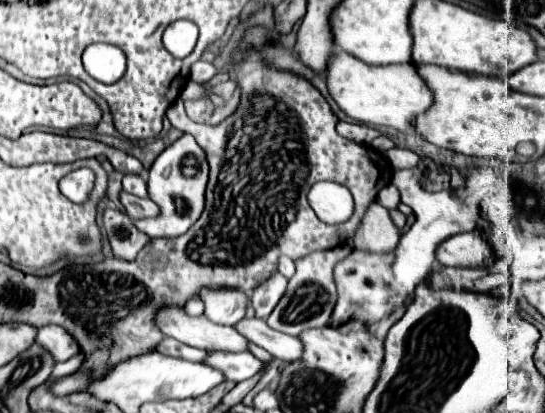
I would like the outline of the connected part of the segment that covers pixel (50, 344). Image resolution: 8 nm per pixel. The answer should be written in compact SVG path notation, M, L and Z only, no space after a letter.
M61 326L39 328L37 342L51 352L55 362L69 360L71 356L75 356L79 352L79 344L75 342L75 338L71 338L71 334L67 334L67 330L63 330Z

